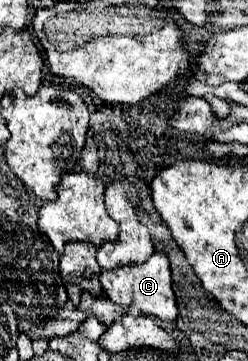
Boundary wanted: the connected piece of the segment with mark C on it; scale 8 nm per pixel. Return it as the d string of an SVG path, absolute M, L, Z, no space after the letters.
M155 252L145 264L141 266L123 266L117 268L113 272L101 272L99 276L103 294L113 300L115 304L123 306L123 308L137 308L141 314L147 316L155 316L159 320L165 322L173 322L177 320L177 302L175 302L175 294L171 288L171 270L169 270L169 260L163 252Z

